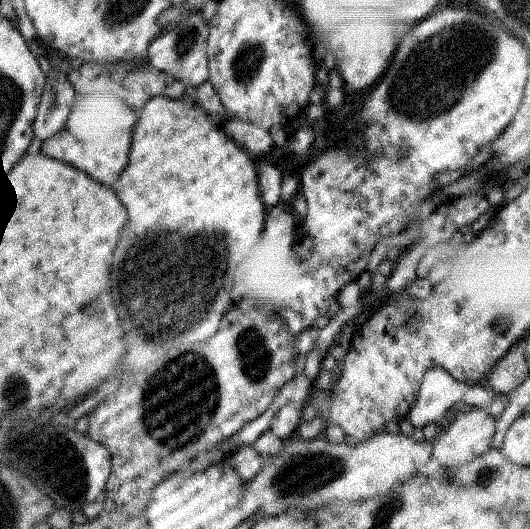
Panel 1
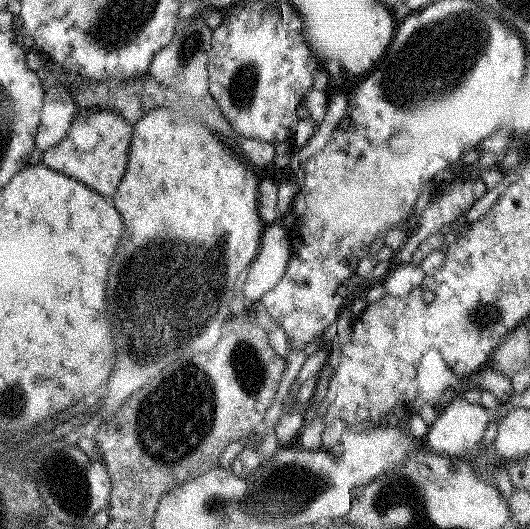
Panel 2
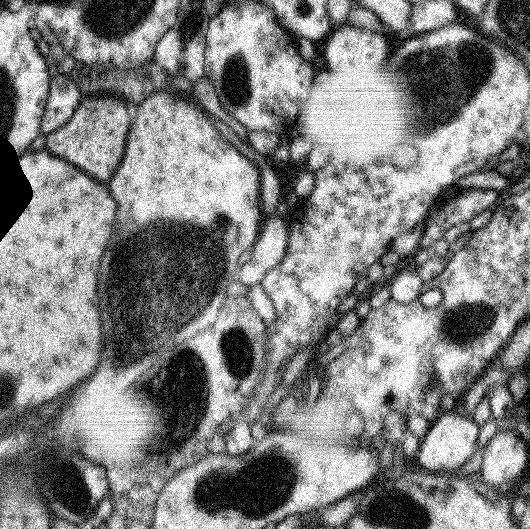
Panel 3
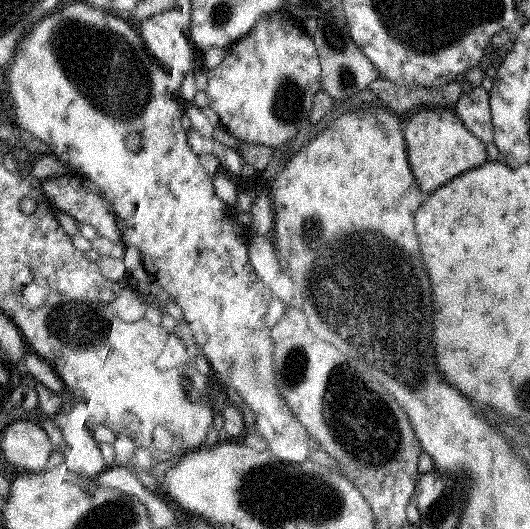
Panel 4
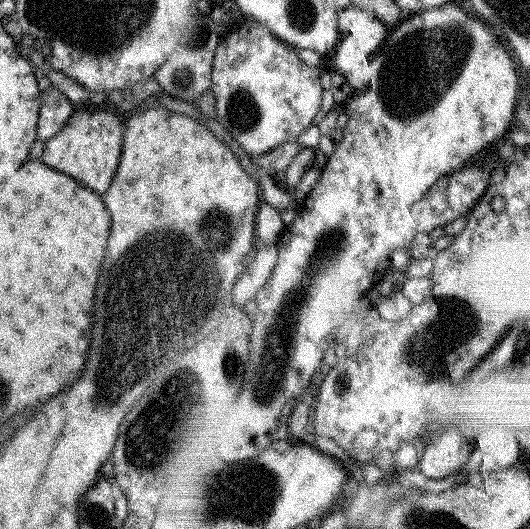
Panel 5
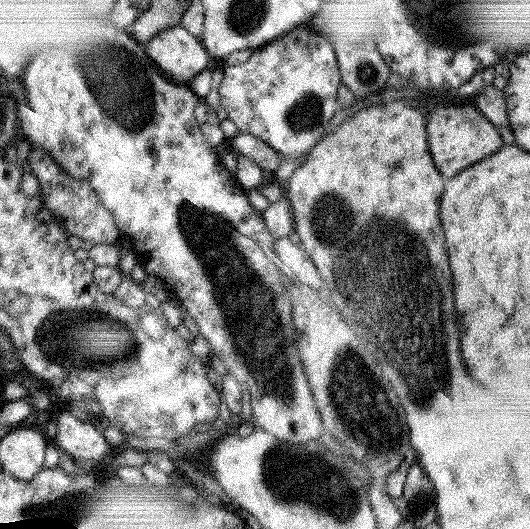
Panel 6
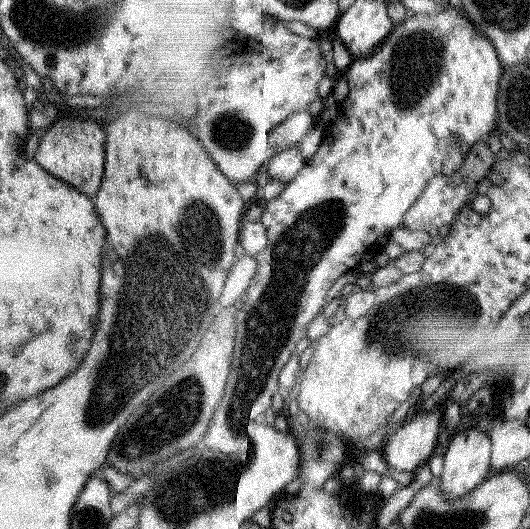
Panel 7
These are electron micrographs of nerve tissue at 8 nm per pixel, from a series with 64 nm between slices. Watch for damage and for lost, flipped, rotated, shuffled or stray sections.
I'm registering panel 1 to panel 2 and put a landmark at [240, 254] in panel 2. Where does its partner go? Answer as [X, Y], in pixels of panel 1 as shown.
[239, 242]

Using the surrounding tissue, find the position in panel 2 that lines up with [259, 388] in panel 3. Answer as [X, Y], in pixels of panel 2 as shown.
[263, 404]

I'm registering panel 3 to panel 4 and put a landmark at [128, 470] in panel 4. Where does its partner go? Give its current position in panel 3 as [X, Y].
[387, 463]

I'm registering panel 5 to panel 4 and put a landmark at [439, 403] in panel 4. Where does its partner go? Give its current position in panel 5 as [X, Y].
[90, 405]

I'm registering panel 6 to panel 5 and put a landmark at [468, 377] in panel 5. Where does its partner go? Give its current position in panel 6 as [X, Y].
[40, 387]

